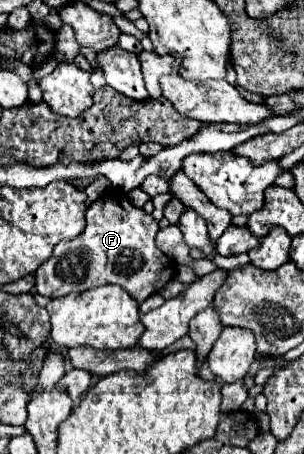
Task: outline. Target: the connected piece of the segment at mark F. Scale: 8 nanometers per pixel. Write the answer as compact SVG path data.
M113 189L89 205L83 233L71 241L57 243L53 255L35 271L37 293L55 299L115 283L143 303L147 297L159 293L177 271L177 265L155 245L157 231L159 223L151 215L135 207L127 193Z

